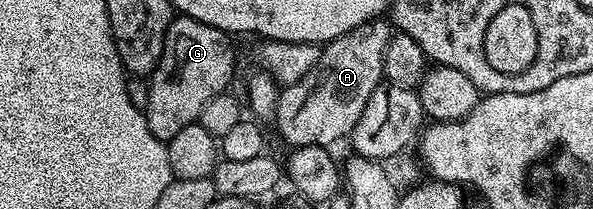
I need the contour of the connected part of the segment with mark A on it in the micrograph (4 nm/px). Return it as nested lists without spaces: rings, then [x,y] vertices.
[[[386,19],[360,23],[334,41],[325,42],[320,59],[300,83],[285,86],[278,94],[278,129],[290,147],[299,145],[333,146],[333,141],[353,134],[372,91],[384,81],[384,59],[395,30]]]

